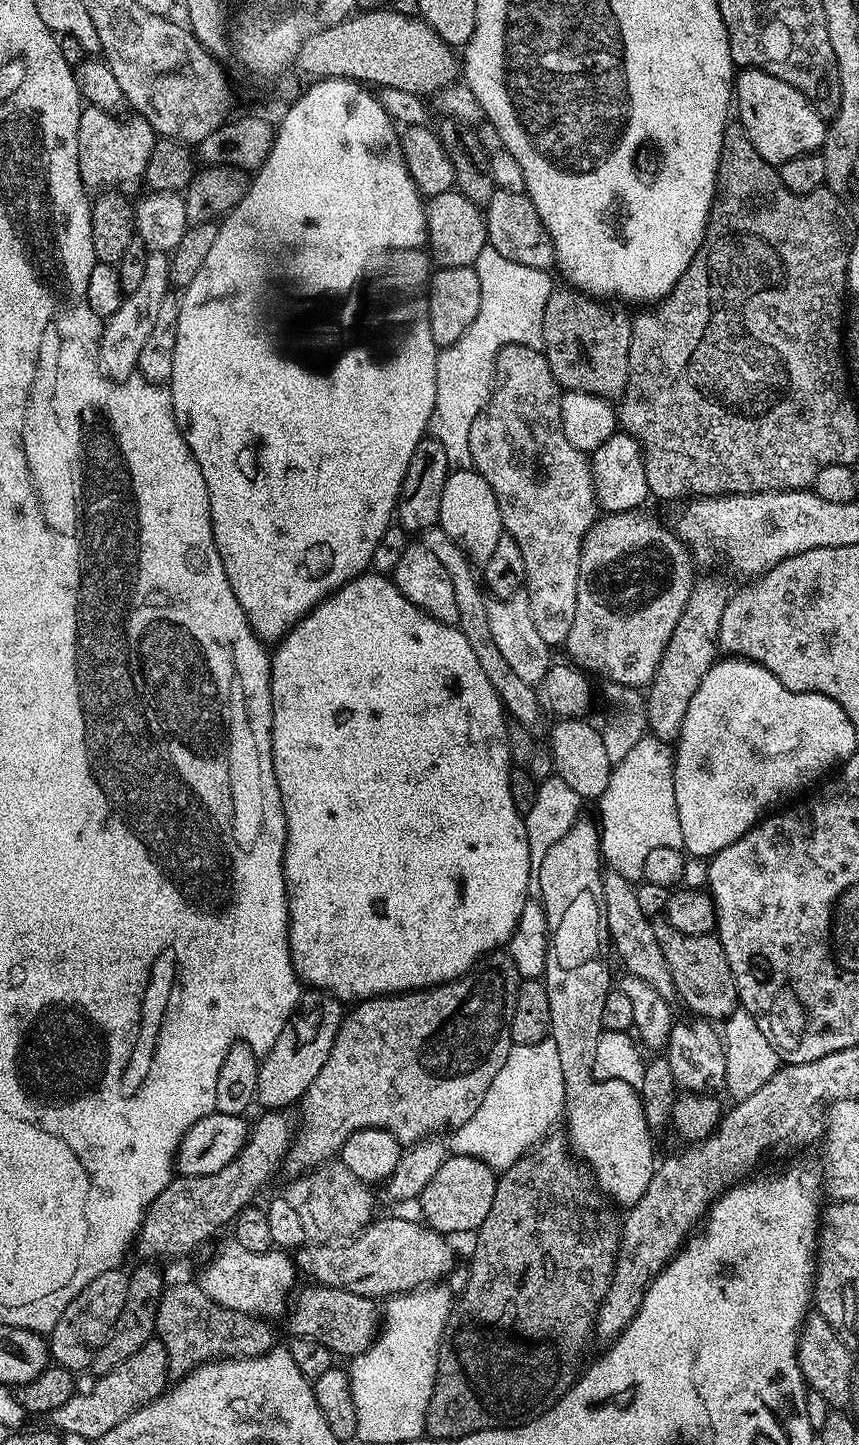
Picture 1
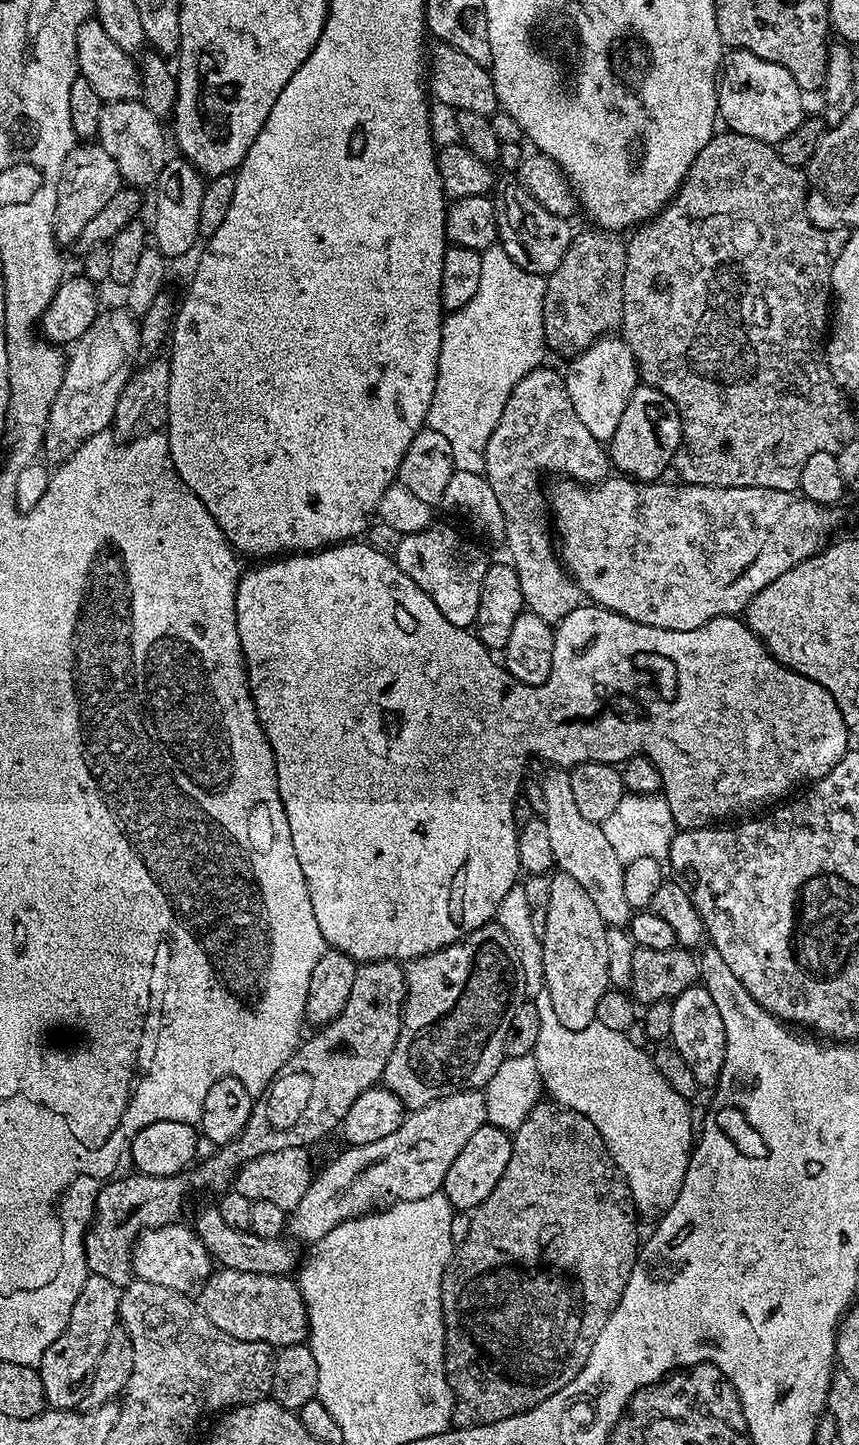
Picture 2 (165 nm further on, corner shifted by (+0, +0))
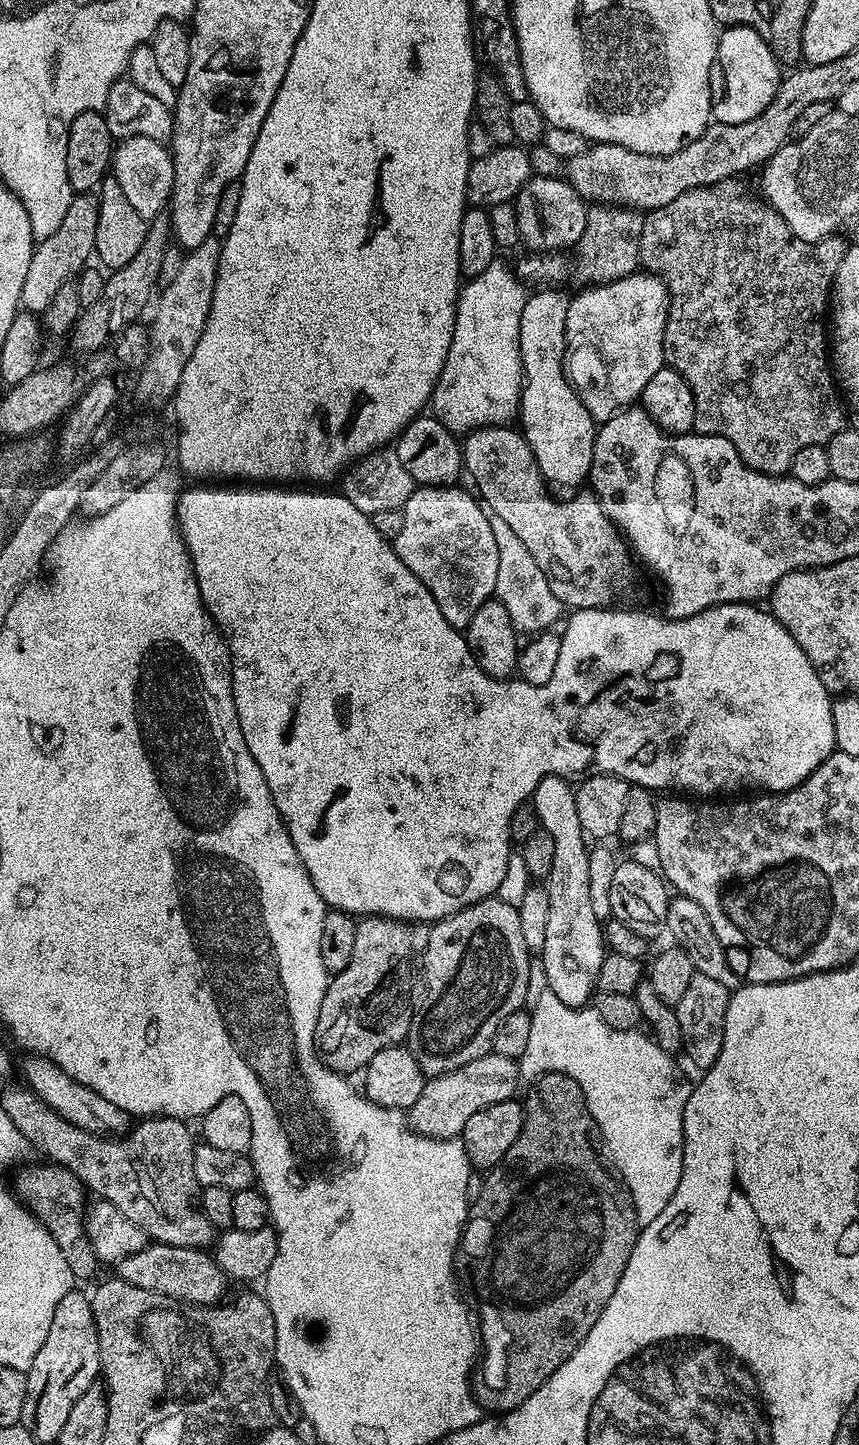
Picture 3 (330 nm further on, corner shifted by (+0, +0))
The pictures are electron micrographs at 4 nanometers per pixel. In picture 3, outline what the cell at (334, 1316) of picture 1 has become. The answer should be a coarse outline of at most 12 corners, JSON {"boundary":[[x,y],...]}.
{"boundary":[[149,1242],[119,1279],[178,1304],[216,1306],[230,1281],[207,1251]]}

